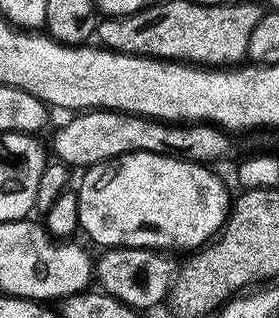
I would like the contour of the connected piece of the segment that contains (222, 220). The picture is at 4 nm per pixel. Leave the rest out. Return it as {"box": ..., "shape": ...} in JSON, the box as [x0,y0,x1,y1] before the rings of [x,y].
{"box":[76,154,232,252],"shape":[[[125,154],[122,158],[113,158],[102,162],[99,166],[89,167],[82,178],[82,187],[77,187],[76,193],[79,200],[79,224],[81,233],[87,234],[96,245],[101,248],[121,248],[123,250],[157,250],[159,252],[175,252],[174,250],[186,250],[185,252],[197,252],[204,246],[210,245],[215,238],[221,235],[230,221],[232,209],[232,194],[230,190],[210,171],[211,167],[199,164],[193,160],[187,160],[182,156],[167,156],[166,154]]]}

